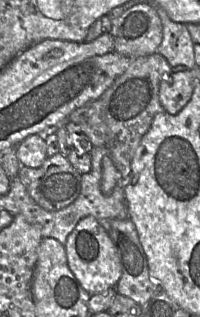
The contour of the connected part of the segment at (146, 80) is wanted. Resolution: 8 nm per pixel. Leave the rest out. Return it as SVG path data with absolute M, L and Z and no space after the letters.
M157 52L135 58L101 96L108 129L106 149L122 178L130 176L134 153L141 138L149 130L154 116L166 112L159 100L159 86L161 81L172 72L172 67L166 58Z

